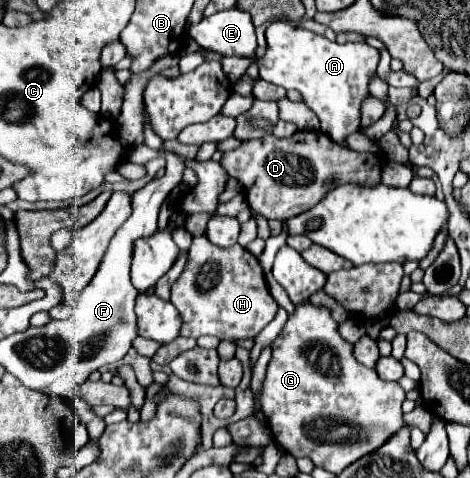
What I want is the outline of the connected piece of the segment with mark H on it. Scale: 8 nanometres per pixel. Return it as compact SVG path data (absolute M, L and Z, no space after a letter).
M205 235L195 237L189 249L189 263L171 287L171 303L177 307L183 327L181 337L213 335L219 339L253 339L277 315L277 303L271 297L263 269L255 255L245 247L215 247Z

